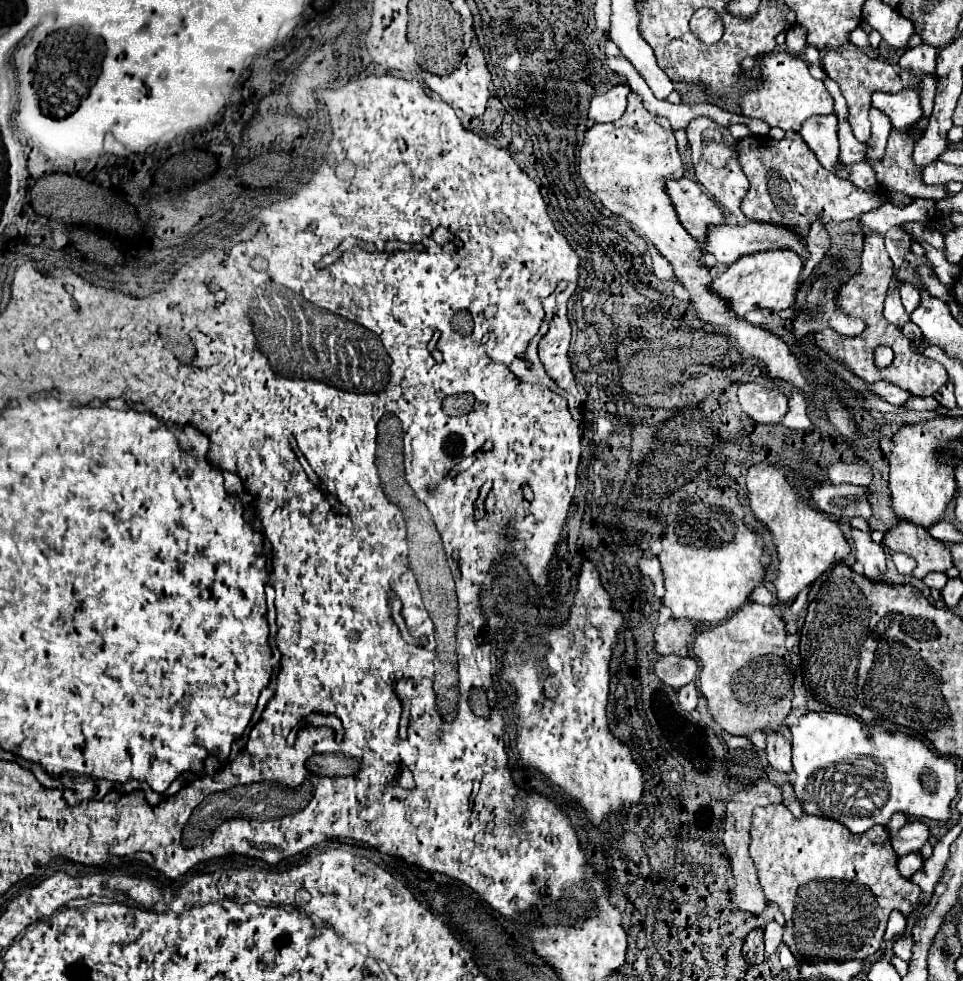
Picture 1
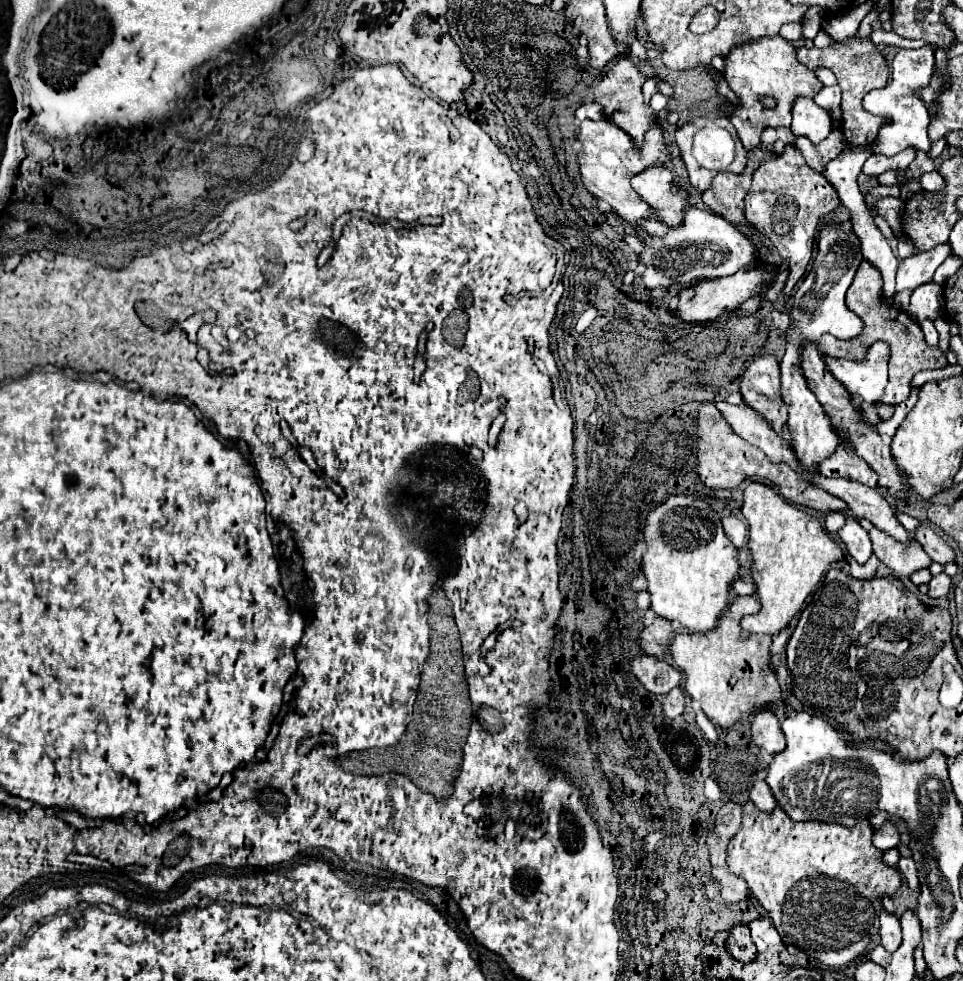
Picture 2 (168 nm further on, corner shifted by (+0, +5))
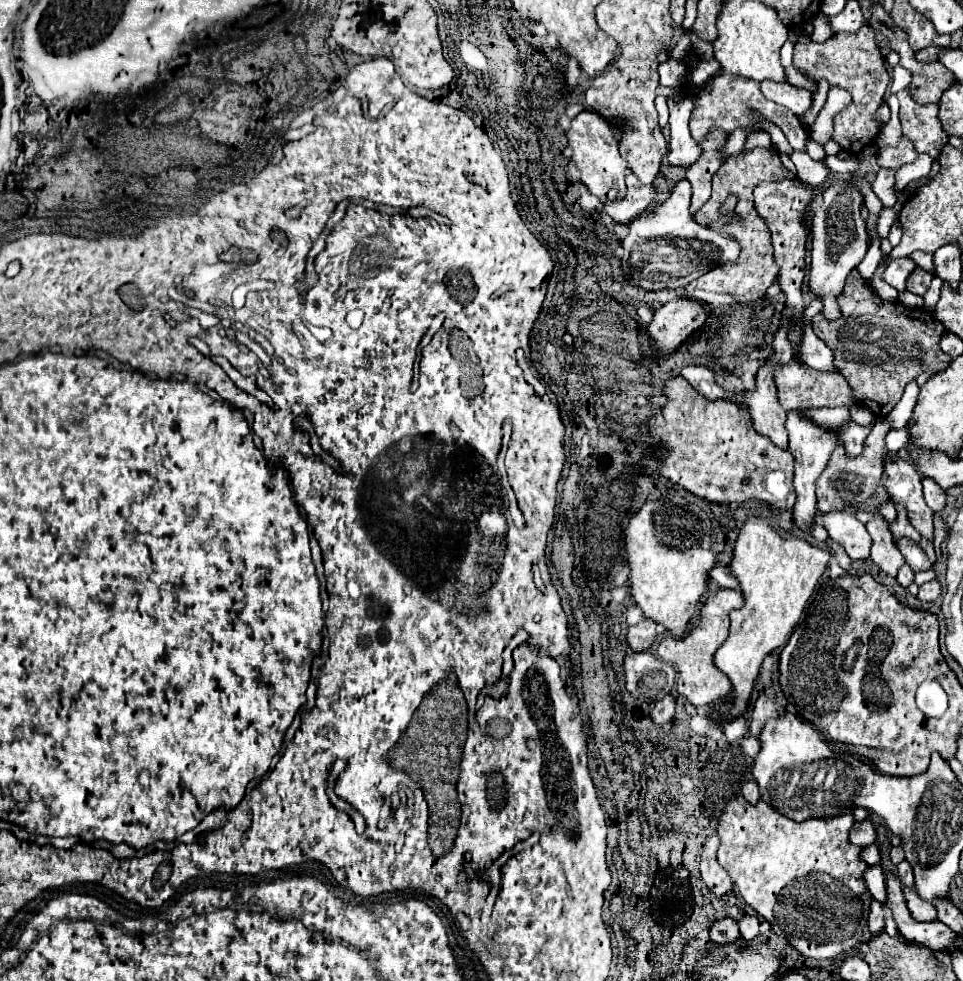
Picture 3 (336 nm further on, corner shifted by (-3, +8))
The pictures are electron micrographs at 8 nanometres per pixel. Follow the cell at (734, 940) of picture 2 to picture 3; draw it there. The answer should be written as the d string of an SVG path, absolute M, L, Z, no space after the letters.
M721 918L715 920L709 928L709 938L717 944L729 944L739 938L739 928L733 918Z

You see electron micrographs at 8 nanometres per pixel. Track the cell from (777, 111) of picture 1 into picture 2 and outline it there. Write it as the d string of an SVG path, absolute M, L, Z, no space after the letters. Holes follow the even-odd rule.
M780 35L762 37L758 41L734 47L726 55L724 79L740 99L740 105L734 109L730 121L736 127L744 149L748 151L752 149L752 133L760 133L764 127L790 127L792 101L796 101L796 97L814 99L816 93L824 87L816 79L814 71L808 71L806 65L800 65L800 61L796 61L796 47L784 41ZM764 97L776 97L776 105L772 109L766 109L766 105L762 103Z

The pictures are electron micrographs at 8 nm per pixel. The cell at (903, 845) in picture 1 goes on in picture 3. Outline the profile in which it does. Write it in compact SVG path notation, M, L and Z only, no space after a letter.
M869 820L855 822L855 830L851 830L851 844L855 846L869 846L877 840L877 832Z

